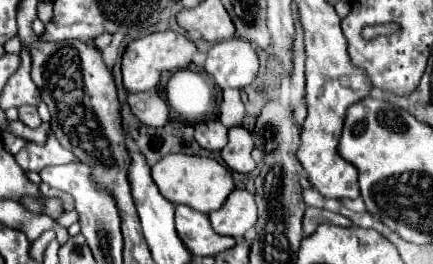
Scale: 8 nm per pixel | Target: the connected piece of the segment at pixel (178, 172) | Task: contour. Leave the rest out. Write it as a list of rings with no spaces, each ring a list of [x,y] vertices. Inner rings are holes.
[[[170,154],[158,160],[152,166],[152,180],[158,186],[160,194],[172,204],[186,204],[202,214],[210,214],[218,210],[228,194],[234,190],[230,170],[206,156],[186,156],[186,154]]]

